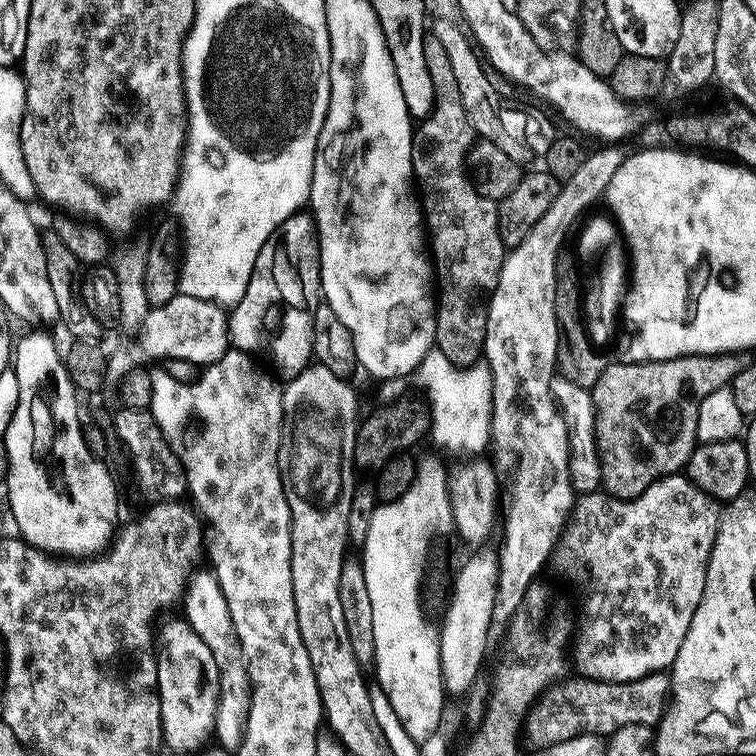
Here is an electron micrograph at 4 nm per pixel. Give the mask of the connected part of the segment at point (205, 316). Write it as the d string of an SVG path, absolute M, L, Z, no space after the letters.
M178 294L166 306L149 308L142 325L142 344L150 356L186 359L199 366L213 364L230 348L230 333L225 309L214 300Z

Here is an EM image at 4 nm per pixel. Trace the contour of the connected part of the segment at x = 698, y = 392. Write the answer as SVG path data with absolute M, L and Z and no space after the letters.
M721 352L715 356L679 356L669 360L647 360L641 364L609 363L606 370L602 370L602 378L591 388L592 405L596 411L596 449L600 451L600 483L603 491L619 500L632 500L638 494L642 494L654 482L658 482L663 476L675 476L681 470L687 469L688 459L698 443L696 439L696 405L698 398L706 394L714 394L714 390L729 387L732 379L744 369L746 360L743 355L734 352Z

